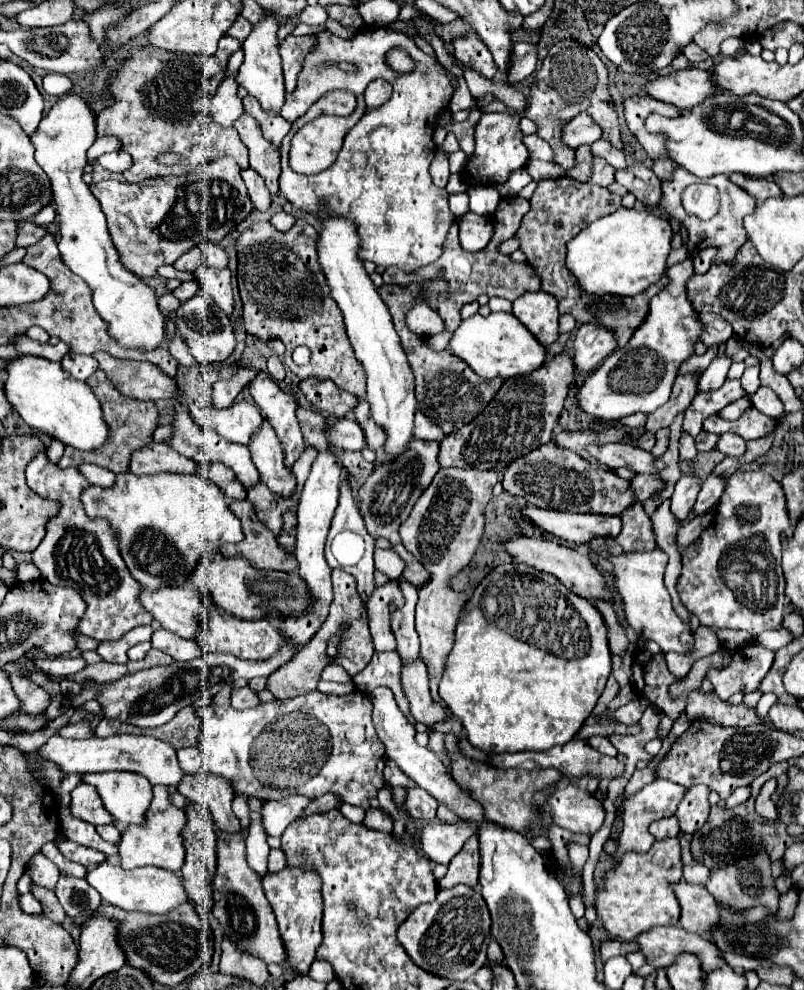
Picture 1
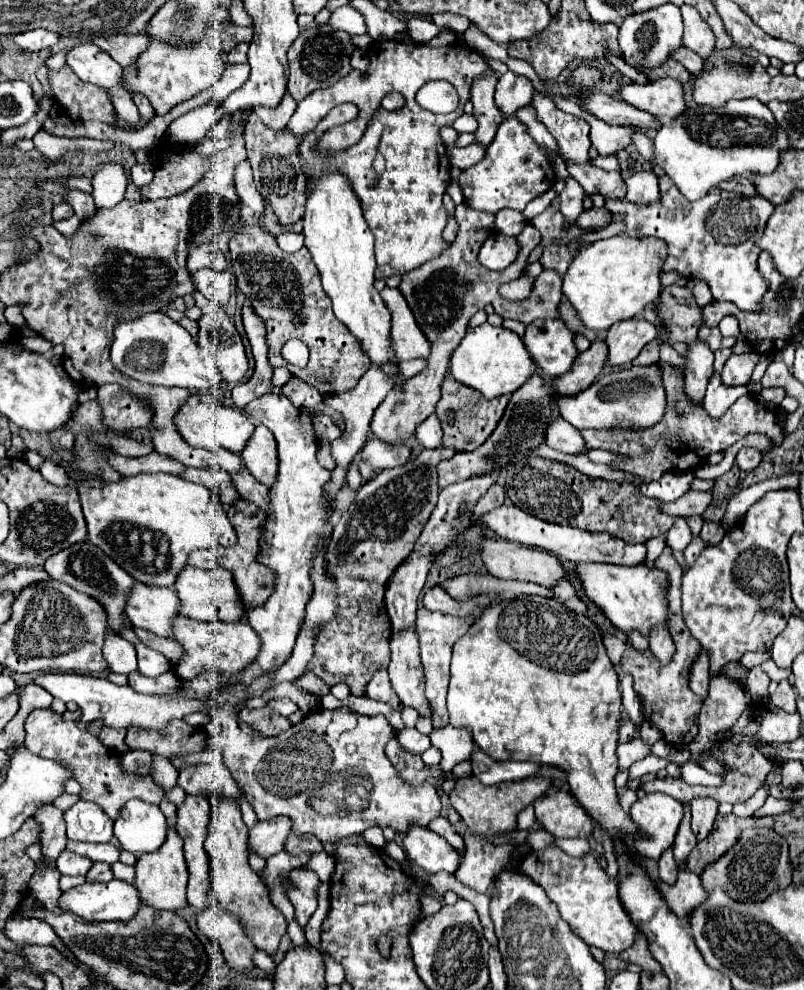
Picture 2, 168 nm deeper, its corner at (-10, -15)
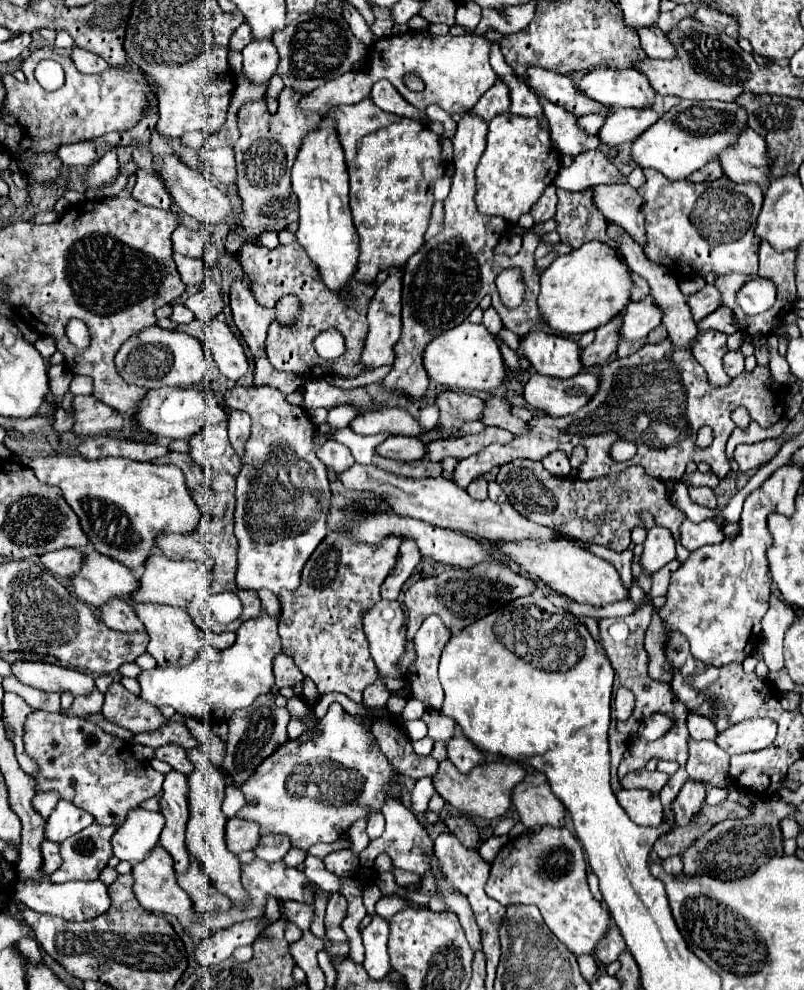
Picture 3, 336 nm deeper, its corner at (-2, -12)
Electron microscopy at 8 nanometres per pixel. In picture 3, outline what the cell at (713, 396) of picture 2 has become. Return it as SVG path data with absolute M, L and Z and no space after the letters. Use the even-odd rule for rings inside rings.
M706 332L706 336L698 336L694 344L694 358L708 374L708 382L714 386L728 386L732 378L726 376L722 368L722 356L728 352L726 348L726 334L720 332Z

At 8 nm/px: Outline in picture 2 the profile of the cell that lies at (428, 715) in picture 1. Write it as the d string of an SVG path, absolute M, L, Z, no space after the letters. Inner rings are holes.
M416 629L392 633L390 637L392 661L388 665L388 675L392 689L406 707L414 707L420 715L432 717L430 705L424 695L424 671L418 655L418 635Z

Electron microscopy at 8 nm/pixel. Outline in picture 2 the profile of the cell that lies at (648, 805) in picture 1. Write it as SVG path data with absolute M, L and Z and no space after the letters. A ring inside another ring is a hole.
M648 793L632 805L630 817L640 827L640 837L634 843L636 851L642 857L660 859L662 851L672 845L678 831L682 803L664 793Z

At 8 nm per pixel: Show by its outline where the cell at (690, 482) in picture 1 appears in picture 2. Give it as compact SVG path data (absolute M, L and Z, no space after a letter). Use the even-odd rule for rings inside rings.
M682 517L676 519L664 539L666 539L666 545L672 551L684 551L686 545L692 541L692 533L690 533L690 527L688 527L686 519L682 519Z

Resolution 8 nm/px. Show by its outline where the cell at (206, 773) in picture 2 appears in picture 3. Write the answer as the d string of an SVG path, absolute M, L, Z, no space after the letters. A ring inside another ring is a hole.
M168 744L160 750L156 750L156 758L170 764L174 770L182 772L185 776L188 776L194 769L193 764L187 757L186 750L182 750L180 746L174 746L174 744Z

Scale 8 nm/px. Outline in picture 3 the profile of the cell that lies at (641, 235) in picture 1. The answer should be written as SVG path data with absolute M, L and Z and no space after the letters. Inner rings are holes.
M586 242L570 254L558 256L540 278L538 306L544 322L566 336L580 336L604 326L630 304L634 280L618 252L602 242Z

